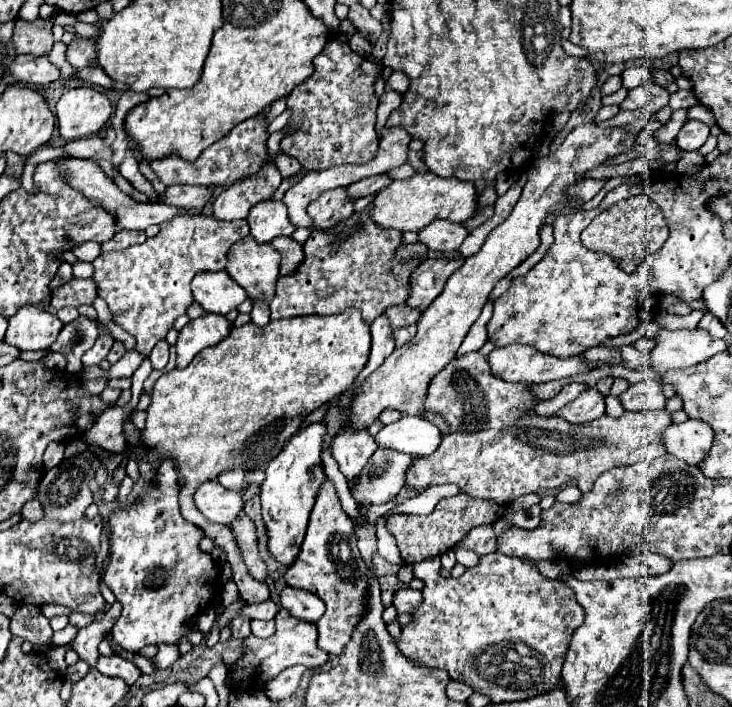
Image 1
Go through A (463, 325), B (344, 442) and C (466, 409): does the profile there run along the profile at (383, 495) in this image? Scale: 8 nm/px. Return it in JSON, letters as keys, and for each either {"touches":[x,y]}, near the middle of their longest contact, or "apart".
{"A":{"touches":[352,496]},"B":{"touches":[363,467]},"C":{"touches":[407,469]}}

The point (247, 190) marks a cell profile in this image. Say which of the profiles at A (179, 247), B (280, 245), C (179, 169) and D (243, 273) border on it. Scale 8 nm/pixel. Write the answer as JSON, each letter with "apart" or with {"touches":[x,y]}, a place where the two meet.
{"A":{"touches":[225,220]},"B":"apart","C":{"touches":[249,175]},"D":"apart"}

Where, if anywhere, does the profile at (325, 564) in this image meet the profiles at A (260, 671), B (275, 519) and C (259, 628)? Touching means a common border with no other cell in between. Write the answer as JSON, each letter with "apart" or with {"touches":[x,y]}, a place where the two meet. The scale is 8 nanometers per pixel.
{"A":{"touches":[317,643]},"B":{"touches":[307,524]},"C":"apart"}

